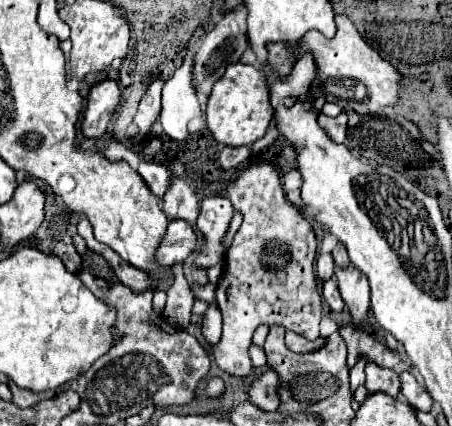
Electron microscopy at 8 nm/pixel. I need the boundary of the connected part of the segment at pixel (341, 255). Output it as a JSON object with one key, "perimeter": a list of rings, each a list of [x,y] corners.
{"perimeter":[[[336,244],[336,248],[332,250],[332,258],[334,258],[334,262],[336,262],[336,266],[348,266],[350,264],[350,260],[348,260],[348,252],[346,252],[346,248],[344,248],[344,244]]]}

